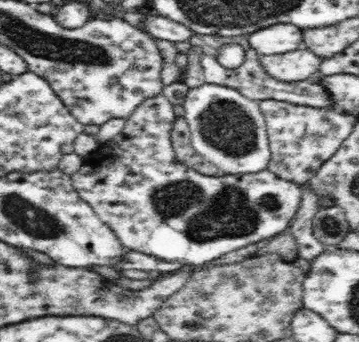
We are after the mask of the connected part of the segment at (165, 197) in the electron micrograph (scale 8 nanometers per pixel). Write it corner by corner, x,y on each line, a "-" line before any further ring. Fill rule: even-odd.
163,96
148,98
139,105
138,109
126,120
125,128
112,141
100,144
98,149
83,158
83,165
77,173
70,175
71,183
74,185
75,191
83,201
86,201
95,213
114,233
117,235
119,242
125,246
127,250
135,250
147,255
155,256
169,262
179,262
184,267
201,266
211,259
217,259
229,251
241,249
245,245
256,243
258,245
270,241
281,233
287,233
291,221
293,221
296,211
299,209
302,198
301,186
295,182
287,181
279,176
275,176
271,171
264,170
258,173
249,173
247,175
226,175
223,177
205,177
205,175
195,172
191,168
181,164
176,159
174,148
171,143
171,131
173,123
176,121
173,105

